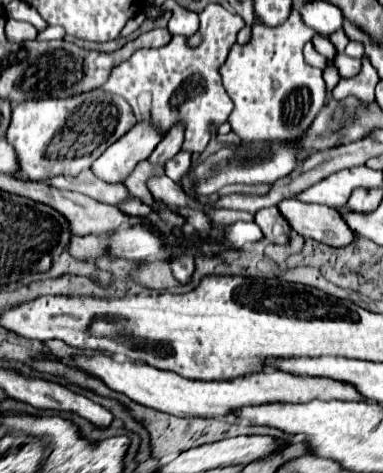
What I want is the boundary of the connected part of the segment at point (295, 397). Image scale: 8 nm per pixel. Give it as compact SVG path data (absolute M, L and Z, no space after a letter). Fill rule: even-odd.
M95 355L91 359L87 357L77 357L75 359L77 367L99 377L101 381L105 381L111 389L125 393L129 399L133 399L135 403L141 403L145 407L153 407L157 411L169 413L169 415L177 415L177 417L227 417L231 415L231 409L241 409L241 407L251 407L251 405L269 405L269 403L309 403L309 401L365 401L365 397L359 397L359 391L353 385L345 385L343 381L327 381L327 377L295 377L291 373L283 373L283 371L263 371L263 373L251 373L245 377L237 377L233 381L193 381L187 377L179 377L173 371L161 371L155 369L151 365L135 365L131 361L117 361L115 357L103 357L103 355Z

